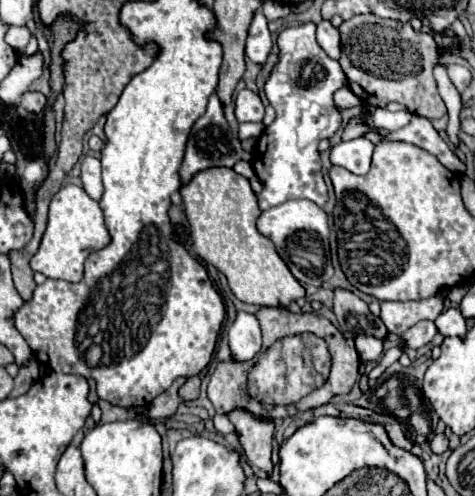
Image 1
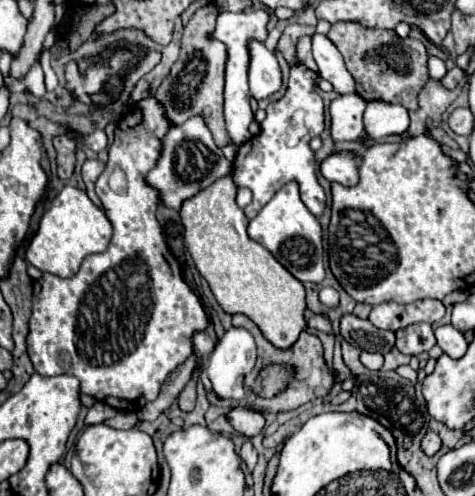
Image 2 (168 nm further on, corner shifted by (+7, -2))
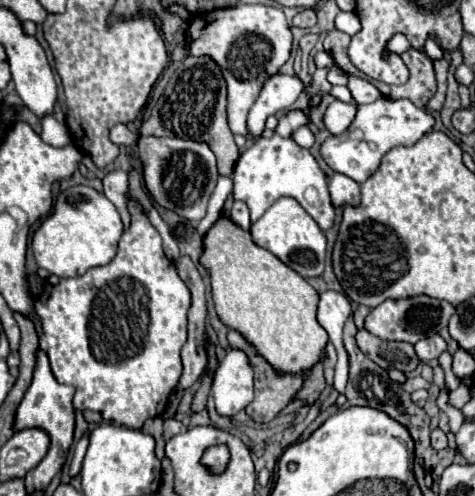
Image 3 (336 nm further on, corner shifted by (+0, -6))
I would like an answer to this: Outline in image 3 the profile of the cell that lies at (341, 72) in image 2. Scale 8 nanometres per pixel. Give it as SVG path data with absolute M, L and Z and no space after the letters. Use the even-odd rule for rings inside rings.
M348 74L348 84L346 84L346 88L350 90L350 94L352 94L352 98L354 98L354 102L356 102L358 106L370 104L370 102L374 102L374 100L380 98L380 92L378 92L368 80L362 80L362 78L352 76L352 74Z

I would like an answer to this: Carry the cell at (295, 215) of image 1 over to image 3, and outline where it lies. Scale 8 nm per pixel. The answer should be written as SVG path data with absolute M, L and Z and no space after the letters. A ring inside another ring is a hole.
M280 198L276 200L268 212L252 224L250 228L252 240L260 246L270 250L278 256L286 266L298 272L302 278L316 278L322 276L326 264L326 236L322 228L314 222L314 218L298 204L294 198Z

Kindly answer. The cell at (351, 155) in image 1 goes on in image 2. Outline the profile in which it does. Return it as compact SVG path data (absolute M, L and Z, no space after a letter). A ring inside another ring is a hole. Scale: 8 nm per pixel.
M355 152L331 154L321 164L321 174L329 182L339 182L343 186L355 186L359 180L359 166Z

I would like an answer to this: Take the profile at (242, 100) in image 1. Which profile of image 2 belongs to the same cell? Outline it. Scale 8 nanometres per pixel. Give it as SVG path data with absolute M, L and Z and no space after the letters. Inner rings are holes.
M219 10L217 14L217 24L215 30L211 32L213 40L219 40L227 48L227 64L225 64L225 85L224 85L224 120L230 139L240 146L252 134L249 126L254 120L249 104L249 86L247 86L247 70L249 70L249 40L265 40L267 38L267 22L269 22L269 12L265 10L245 10L245 12L225 12Z

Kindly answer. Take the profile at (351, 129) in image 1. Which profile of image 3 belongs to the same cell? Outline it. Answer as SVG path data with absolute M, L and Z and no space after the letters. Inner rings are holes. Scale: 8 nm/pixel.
M334 100L334 102L326 108L326 114L324 114L324 124L326 124L326 128L328 128L334 136L344 134L344 132L350 128L354 116L356 116L356 110L358 110L356 104L346 104L346 102Z

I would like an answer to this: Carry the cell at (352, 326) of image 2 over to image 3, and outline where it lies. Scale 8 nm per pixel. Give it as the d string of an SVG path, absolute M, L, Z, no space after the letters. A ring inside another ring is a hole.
M362 328L356 334L356 344L372 362L382 366L384 370L394 366L402 372L410 372L418 366L418 356L414 354L414 346L408 342L390 342L388 344L386 340L380 340L378 336L374 336Z

